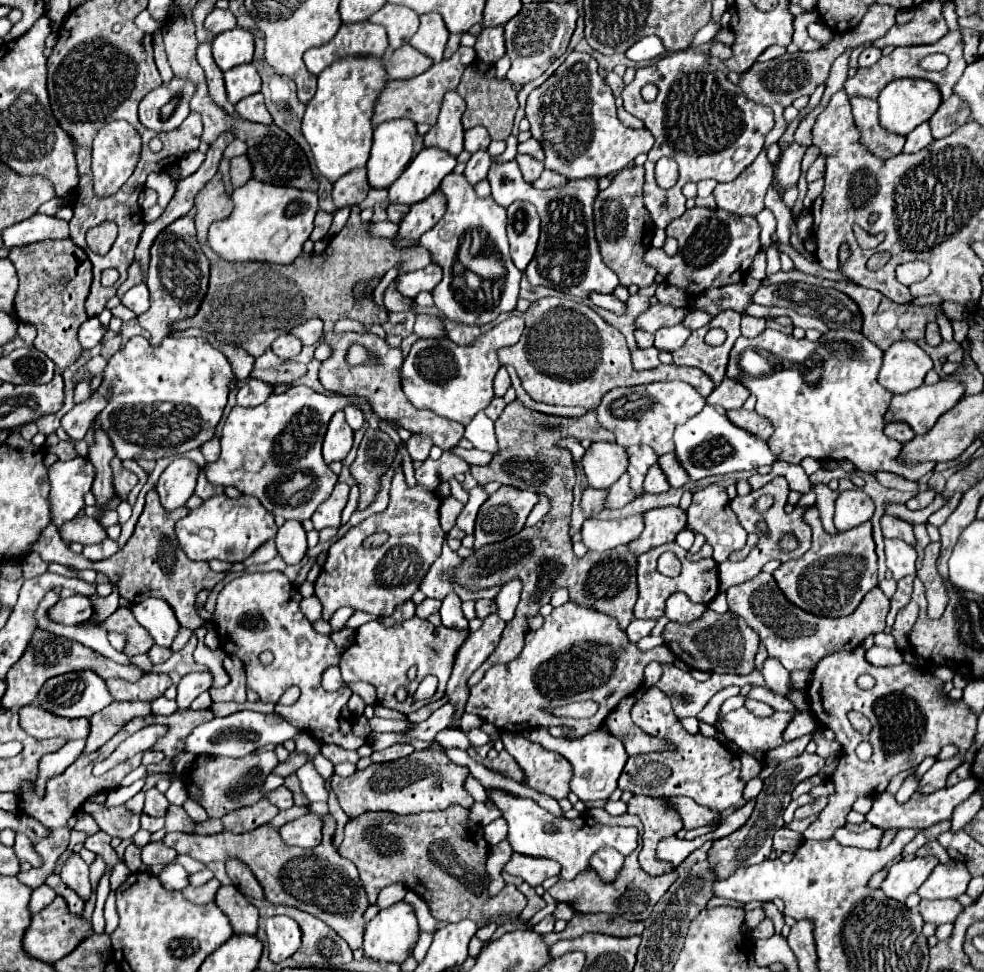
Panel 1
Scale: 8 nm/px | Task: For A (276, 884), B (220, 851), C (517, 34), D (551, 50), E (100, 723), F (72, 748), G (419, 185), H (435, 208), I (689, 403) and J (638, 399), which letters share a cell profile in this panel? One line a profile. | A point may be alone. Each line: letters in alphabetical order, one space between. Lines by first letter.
A B
C D
E
F
G
H
I J

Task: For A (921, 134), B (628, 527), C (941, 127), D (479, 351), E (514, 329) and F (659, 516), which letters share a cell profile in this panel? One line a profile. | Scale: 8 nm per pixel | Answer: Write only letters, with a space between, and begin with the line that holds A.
A
B
C
D E
F

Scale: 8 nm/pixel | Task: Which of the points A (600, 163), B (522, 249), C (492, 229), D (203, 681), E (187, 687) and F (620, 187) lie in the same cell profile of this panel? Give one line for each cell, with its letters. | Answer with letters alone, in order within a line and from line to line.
A
B
C
D E
F

